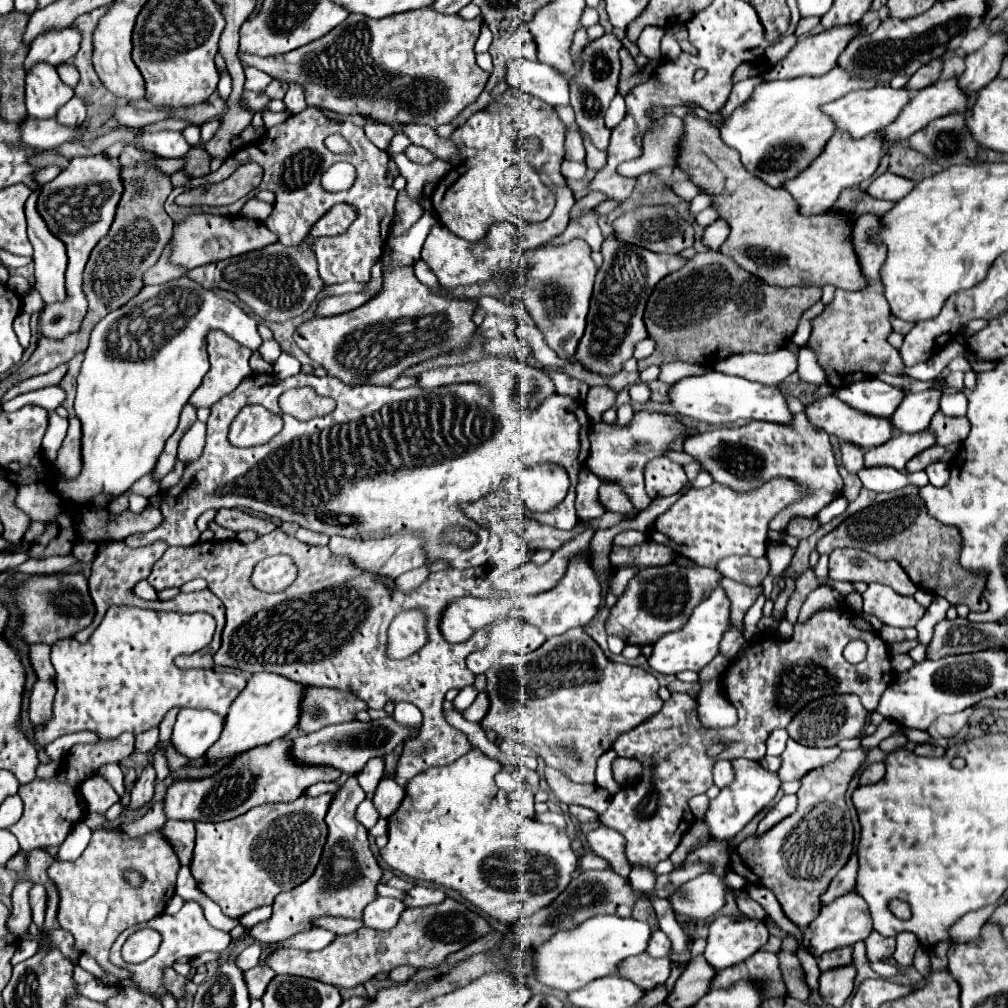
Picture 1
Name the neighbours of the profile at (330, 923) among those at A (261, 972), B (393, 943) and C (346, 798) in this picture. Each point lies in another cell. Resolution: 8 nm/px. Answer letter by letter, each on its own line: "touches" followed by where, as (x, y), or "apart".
A: apart
B: touches (349, 932)
C: touches (332, 915)

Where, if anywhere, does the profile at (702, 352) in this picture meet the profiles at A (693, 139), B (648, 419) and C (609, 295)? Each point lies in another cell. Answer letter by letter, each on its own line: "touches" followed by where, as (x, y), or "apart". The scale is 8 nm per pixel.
A: touches (762, 277)
B: apart
C: touches (651, 294)

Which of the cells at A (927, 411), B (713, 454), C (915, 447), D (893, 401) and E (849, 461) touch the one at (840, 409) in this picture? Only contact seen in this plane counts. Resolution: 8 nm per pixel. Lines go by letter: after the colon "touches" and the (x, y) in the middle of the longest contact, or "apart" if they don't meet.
A: touches (892, 424)
B: touches (815, 424)
C: touches (881, 443)
D: touches (860, 409)
E: touches (855, 443)

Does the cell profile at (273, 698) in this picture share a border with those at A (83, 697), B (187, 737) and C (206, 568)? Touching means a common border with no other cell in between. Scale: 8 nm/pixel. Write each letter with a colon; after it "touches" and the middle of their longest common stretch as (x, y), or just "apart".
A: touches (236, 697)
B: touches (219, 736)
C: touches (283, 675)

